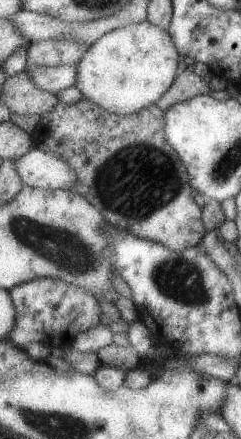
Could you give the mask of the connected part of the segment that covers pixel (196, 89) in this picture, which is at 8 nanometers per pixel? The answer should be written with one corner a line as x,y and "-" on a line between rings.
185,70
178,73
174,84
155,105
161,111
166,111
176,103
193,99
201,94
211,93
210,87
206,85
204,79
201,79
195,72

